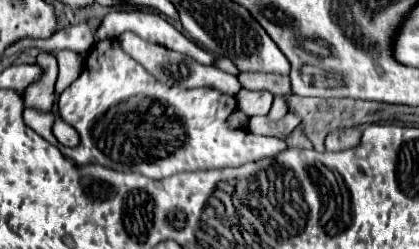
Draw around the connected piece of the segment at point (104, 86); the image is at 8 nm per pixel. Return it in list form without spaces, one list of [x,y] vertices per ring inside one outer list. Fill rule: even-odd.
[[[103,40],[93,44],[83,72],[59,98],[61,118],[81,136],[81,144],[77,148],[63,148],[63,156],[79,166],[101,164],[117,172],[137,172],[153,180],[163,180],[179,172],[237,168],[261,158],[275,158],[287,148],[283,140],[271,136],[265,138],[251,132],[245,134],[245,130],[229,130],[227,116],[235,110],[235,106],[237,102],[233,96],[219,94],[213,88],[163,86],[141,64],[121,52],[117,40]]]

